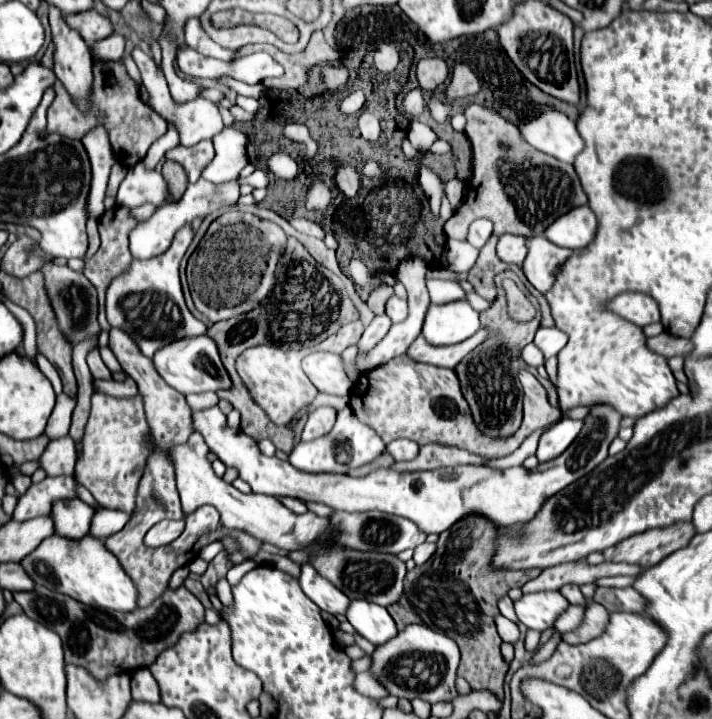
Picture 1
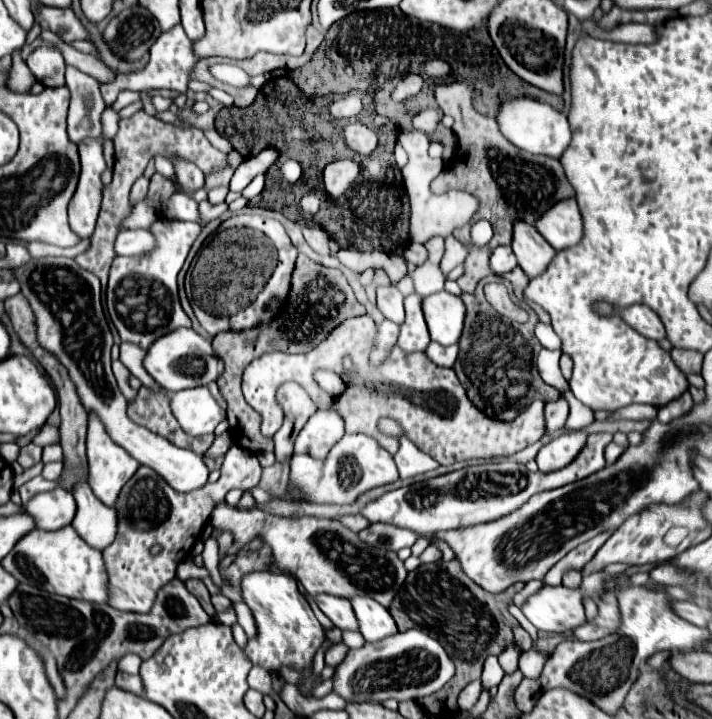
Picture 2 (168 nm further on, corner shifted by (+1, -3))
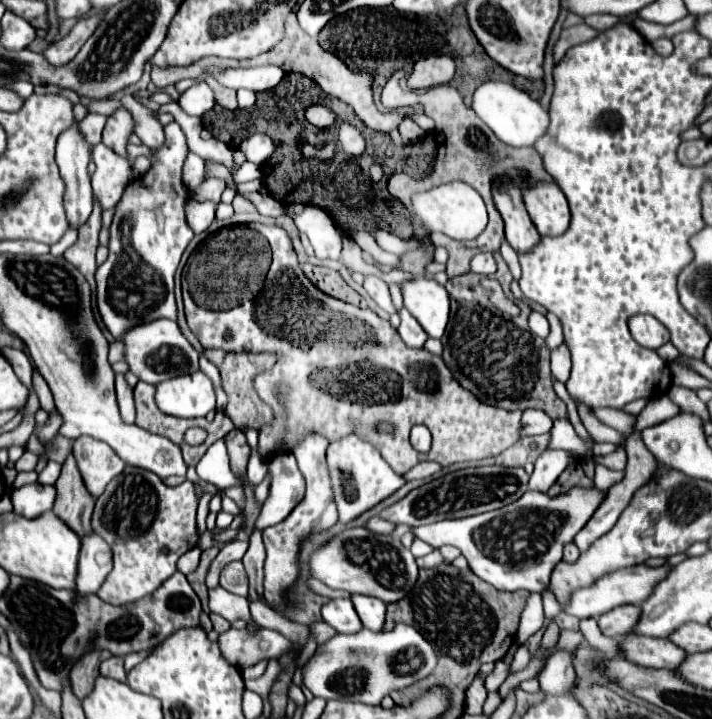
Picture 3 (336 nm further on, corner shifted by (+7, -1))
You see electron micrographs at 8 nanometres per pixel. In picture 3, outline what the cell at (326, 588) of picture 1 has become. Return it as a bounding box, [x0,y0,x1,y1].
[321,599,363,633]

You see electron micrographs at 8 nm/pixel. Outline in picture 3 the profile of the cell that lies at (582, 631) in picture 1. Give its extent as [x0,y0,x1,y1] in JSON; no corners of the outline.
[599,605,641,637]

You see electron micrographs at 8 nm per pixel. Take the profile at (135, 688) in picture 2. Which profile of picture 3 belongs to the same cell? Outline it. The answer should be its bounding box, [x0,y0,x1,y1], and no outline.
[99,657,127,683]

